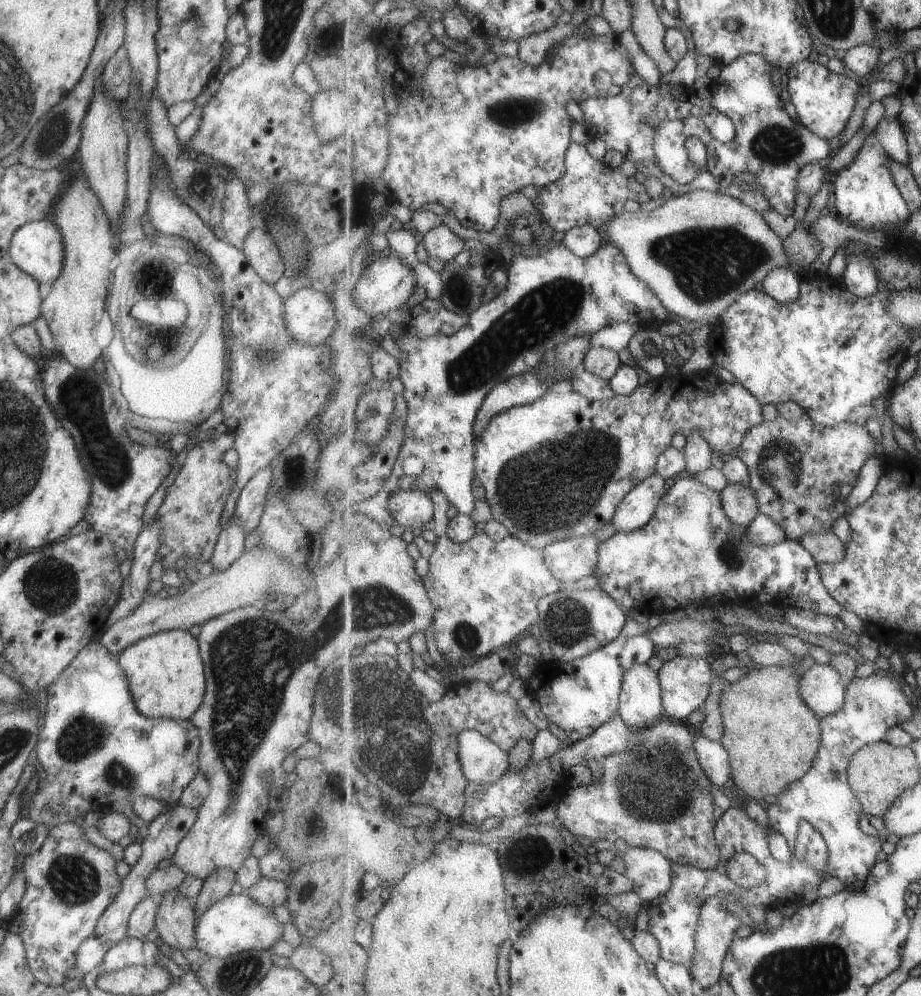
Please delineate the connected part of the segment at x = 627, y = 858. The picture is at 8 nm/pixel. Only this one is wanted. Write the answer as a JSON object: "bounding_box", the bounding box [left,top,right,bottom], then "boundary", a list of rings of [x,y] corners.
{"bounding_box":[623,847,674,904],"boundary":[[[628,847],[623,854],[625,874],[634,882],[634,890],[641,894],[645,904],[664,895],[674,884],[672,860],[662,852],[645,847]]]}

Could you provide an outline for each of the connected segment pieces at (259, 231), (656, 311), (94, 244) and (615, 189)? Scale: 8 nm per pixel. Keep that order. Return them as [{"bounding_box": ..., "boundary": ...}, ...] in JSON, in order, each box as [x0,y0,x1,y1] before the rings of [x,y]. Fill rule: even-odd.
[{"bounding_box":[242,224,286,286],"boundary":[[[253,224],[244,238],[242,251],[248,267],[255,270],[268,285],[273,286],[280,276],[286,274],[278,246],[263,228]]]},{"bounding_box":[339,240,695,528],"boundary":[[[554,240],[546,243],[545,248],[541,246],[540,249],[545,249],[546,252],[535,256],[533,253],[513,256],[507,268],[506,289],[488,303],[481,305],[471,315],[470,321],[451,336],[445,336],[439,331],[425,337],[414,330],[413,324],[395,331],[395,346],[401,352],[400,378],[404,386],[403,395],[408,404],[404,443],[383,490],[369,500],[339,509],[339,518],[342,517],[342,511],[353,511],[363,513],[383,526],[391,528],[396,524],[396,520],[390,512],[390,498],[395,493],[413,489],[421,489],[426,493],[433,489],[441,490],[447,498],[450,498],[450,503],[459,510],[459,514],[471,516],[477,504],[473,496],[473,478],[476,477],[474,422],[483,401],[499,383],[539,368],[545,362],[547,352],[558,344],[583,334],[593,336],[613,323],[638,324],[647,319],[647,324],[653,324],[663,320],[663,322],[679,323],[683,331],[688,334],[695,330],[695,322],[667,310],[659,295],[655,294],[645,281],[635,276],[627,257],[616,244],[607,242],[595,254],[585,258],[578,257],[563,242],[558,244]],[[409,456],[418,456],[424,461],[424,469],[416,476],[410,476],[403,468],[403,462]]]},{"bounding_box":[40,170,117,369],"boundary":[[[82,170],[75,172],[75,180],[65,188],[49,220],[62,238],[62,271],[42,299],[40,315],[52,332],[56,351],[75,368],[88,369],[103,354],[103,348],[97,346],[95,340],[95,328],[99,318],[106,313],[105,299],[110,294],[113,281],[117,253],[114,230]]]},{"bounding_box":[534,143,651,233],"boundary":[[[571,143],[567,154],[569,170],[558,180],[542,187],[534,202],[538,206],[543,220],[554,231],[564,233],[577,225],[592,224],[599,228],[624,210],[628,200],[639,204],[651,199],[645,185],[639,184],[634,177],[625,178],[619,168],[611,168],[605,162],[596,159],[585,144]]]}]

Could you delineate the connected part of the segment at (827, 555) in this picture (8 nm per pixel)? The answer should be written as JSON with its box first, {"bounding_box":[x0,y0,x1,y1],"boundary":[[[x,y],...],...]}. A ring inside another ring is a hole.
{"bounding_box":[799,531,846,563],"boundary":[[[832,531],[822,535],[805,535],[799,542],[811,551],[818,563],[839,563],[846,556],[845,544]]]}

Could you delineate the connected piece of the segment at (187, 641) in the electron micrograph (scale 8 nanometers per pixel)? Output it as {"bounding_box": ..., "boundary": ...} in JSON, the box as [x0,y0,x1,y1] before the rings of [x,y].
{"bounding_box":[117,629,204,720],"boundary":[[[173,629],[150,634],[126,646],[117,660],[128,680],[135,708],[146,717],[187,720],[204,695],[204,666],[198,642],[189,631]]]}

